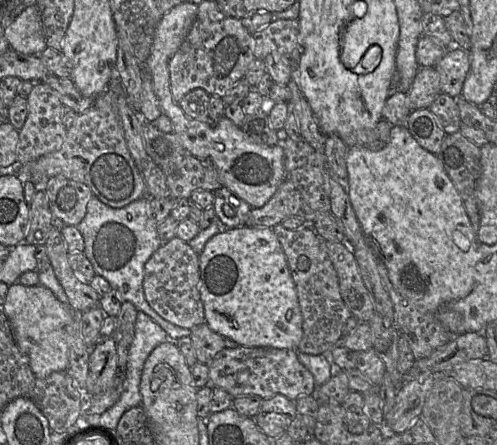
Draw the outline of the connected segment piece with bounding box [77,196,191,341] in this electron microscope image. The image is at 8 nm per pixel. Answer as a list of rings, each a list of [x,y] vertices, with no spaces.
[[[92,196],[87,204],[86,215],[77,228],[84,239],[83,253],[91,262],[95,274],[109,282],[111,289],[119,294],[122,303],[131,302],[137,311],[144,312],[159,324],[169,339],[176,341],[182,337],[191,337],[191,330],[176,326],[157,314],[145,299],[143,290],[145,263],[163,244],[157,226],[149,196],[144,196],[122,208],[110,207]]]

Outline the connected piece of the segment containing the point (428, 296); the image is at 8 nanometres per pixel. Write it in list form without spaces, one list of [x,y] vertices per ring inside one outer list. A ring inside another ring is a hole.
[[[401,123],[394,125],[391,128],[389,142],[380,150],[371,150],[361,146],[350,147],[347,153],[346,163],[349,181],[349,198],[356,217],[368,243],[375,252],[379,253],[381,260],[385,263],[385,266],[388,269],[389,279],[398,293],[418,308],[422,308],[433,313],[436,313],[445,303],[460,300],[468,296],[474,287],[475,266],[479,260],[478,244],[481,242],[477,239],[477,236],[473,231],[470,219],[457,189],[444,170],[443,165],[437,156],[421,147],[415,138],[410,134],[406,125]],[[455,233],[463,233],[469,239],[471,242],[471,247],[468,251],[462,251],[455,244],[453,239]]]

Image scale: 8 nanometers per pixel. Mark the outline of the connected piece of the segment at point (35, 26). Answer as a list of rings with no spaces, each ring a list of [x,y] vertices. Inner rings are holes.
[[[37,5],[26,7],[6,25],[4,36],[11,49],[26,55],[40,55],[47,45]]]

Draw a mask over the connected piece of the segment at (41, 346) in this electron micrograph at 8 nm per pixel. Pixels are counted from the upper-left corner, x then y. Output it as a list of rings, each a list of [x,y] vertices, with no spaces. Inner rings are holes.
[[[18,282],[10,285],[4,303],[4,311],[20,352],[29,359],[36,379],[44,379],[53,372],[67,371],[69,345],[74,310],[61,303],[52,291],[42,285],[25,286]]]

